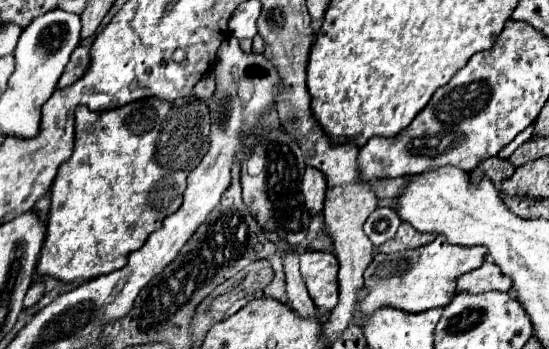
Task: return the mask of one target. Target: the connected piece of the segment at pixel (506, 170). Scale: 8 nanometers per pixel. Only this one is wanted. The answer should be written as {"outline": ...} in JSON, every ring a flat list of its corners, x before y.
{"outline":[[488,156,488,160,482,160,478,168,472,172,472,180,478,182,480,176,488,176,492,182,502,182,504,178,512,176,516,166,510,164,508,158,498,158,498,156]]}

